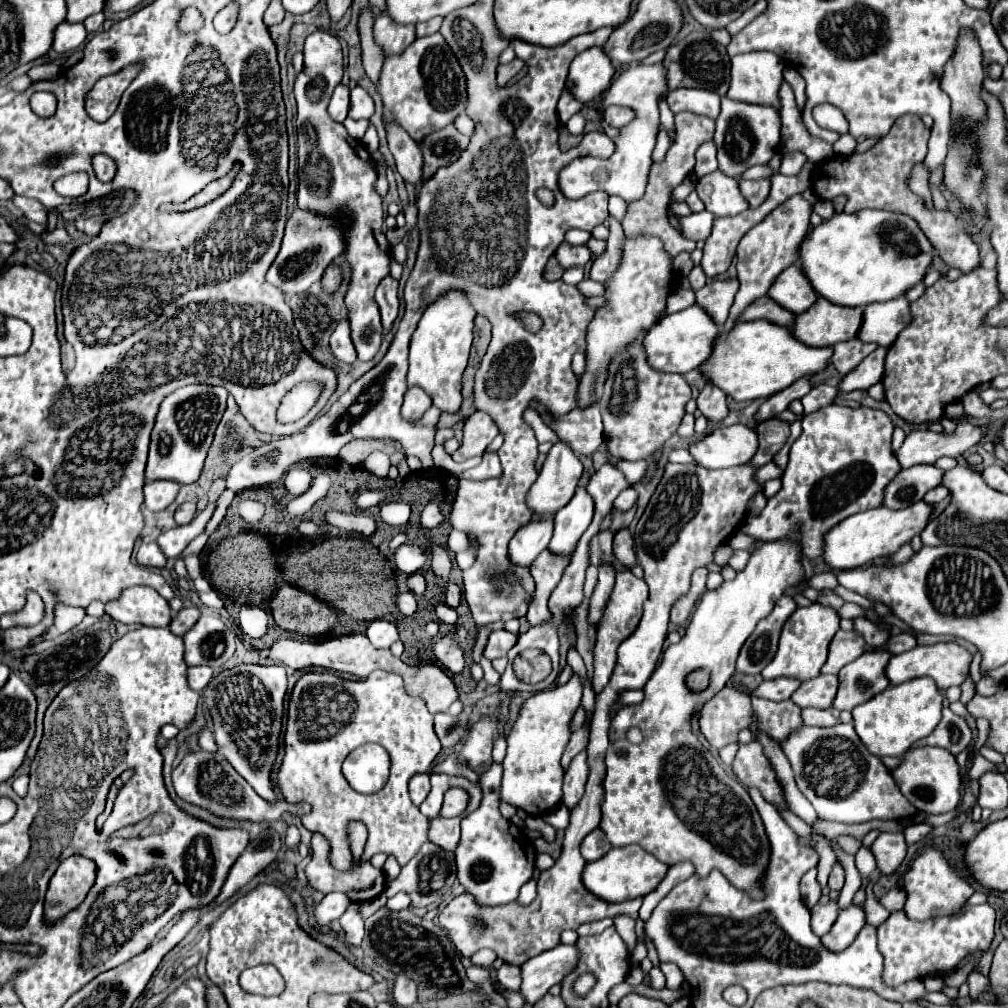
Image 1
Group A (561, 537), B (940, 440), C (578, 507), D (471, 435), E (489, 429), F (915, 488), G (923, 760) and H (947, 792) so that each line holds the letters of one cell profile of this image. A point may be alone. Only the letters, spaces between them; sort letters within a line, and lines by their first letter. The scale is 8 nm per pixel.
A C
B
D E
F
G H

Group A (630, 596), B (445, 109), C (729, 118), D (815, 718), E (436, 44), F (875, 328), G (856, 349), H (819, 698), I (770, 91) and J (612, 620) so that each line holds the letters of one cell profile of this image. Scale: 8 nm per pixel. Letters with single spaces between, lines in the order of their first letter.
A J
B E
C
D
F
G
H
I

